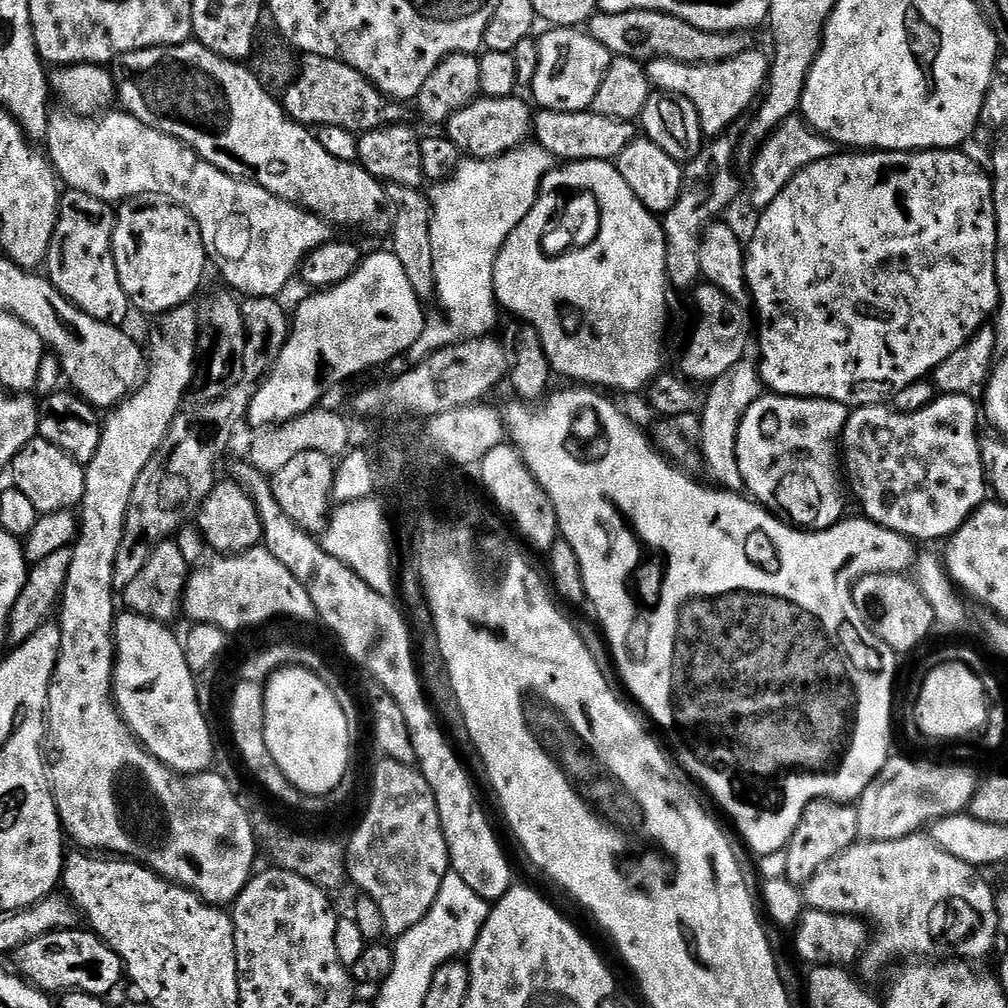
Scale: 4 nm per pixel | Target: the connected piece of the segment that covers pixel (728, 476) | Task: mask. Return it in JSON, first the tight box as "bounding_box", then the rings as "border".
{"bounding_box":[698,358,762,493],"border":[[[748,358],[740,360],[734,366],[730,366],[730,370],[726,370],[722,374],[722,378],[718,378],[707,385],[708,397],[704,403],[704,408],[698,413],[698,421],[700,420],[700,444],[698,440],[698,451],[702,457],[703,467],[706,470],[708,468],[713,478],[716,479],[713,481],[726,492],[743,493],[746,488],[746,473],[738,462],[738,450],[736,449],[738,446],[738,434],[740,433],[740,423],[751,413],[752,404],[755,400],[760,399],[762,395],[760,369],[753,361],[752,364],[750,361],[751,359]]]}

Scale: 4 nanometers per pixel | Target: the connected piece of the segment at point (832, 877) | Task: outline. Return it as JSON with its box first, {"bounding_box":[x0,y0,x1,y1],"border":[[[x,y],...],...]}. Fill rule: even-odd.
{"bounding_box":[802,834,1001,977],"border":[[[913,834],[886,842],[860,840],[851,844],[846,851],[838,854],[838,858],[826,862],[826,866],[822,866],[822,870],[818,870],[818,874],[814,874],[810,882],[802,885],[802,891],[808,908],[858,916],[874,926],[874,935],[869,939],[864,955],[858,961],[861,972],[859,975],[864,977],[876,976],[884,971],[887,973],[897,962],[908,958],[903,956],[908,956],[911,952],[953,948],[957,957],[968,962],[980,962],[976,960],[990,955],[996,944],[996,936],[1001,935],[1001,930],[996,909],[997,893],[992,892],[991,886],[984,881],[984,876],[985,873],[970,866],[970,862],[962,862],[962,858],[946,854],[946,850],[942,850],[942,846],[935,844],[927,835]]]}

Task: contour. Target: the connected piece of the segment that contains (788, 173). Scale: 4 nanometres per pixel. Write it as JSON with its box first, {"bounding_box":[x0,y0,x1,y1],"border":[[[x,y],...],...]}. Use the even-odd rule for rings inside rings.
{"bounding_box":[750,115,839,212],"border":[[[801,115],[791,116],[779,125],[767,140],[761,145],[759,152],[755,155],[752,167],[752,184],[750,202],[761,212],[778,198],[786,185],[802,171],[806,166],[816,161],[828,160],[839,153],[839,145],[831,139],[813,131],[807,121]]]}

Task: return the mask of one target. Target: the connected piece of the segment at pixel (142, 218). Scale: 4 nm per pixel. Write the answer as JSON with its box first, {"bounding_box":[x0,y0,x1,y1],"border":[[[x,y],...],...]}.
{"bounding_box":[112,198,210,318],"border":[[[144,198],[119,205],[112,253],[129,305],[153,318],[185,307],[204,280],[204,267],[210,264],[202,234],[187,210],[171,202],[149,202]]]}

